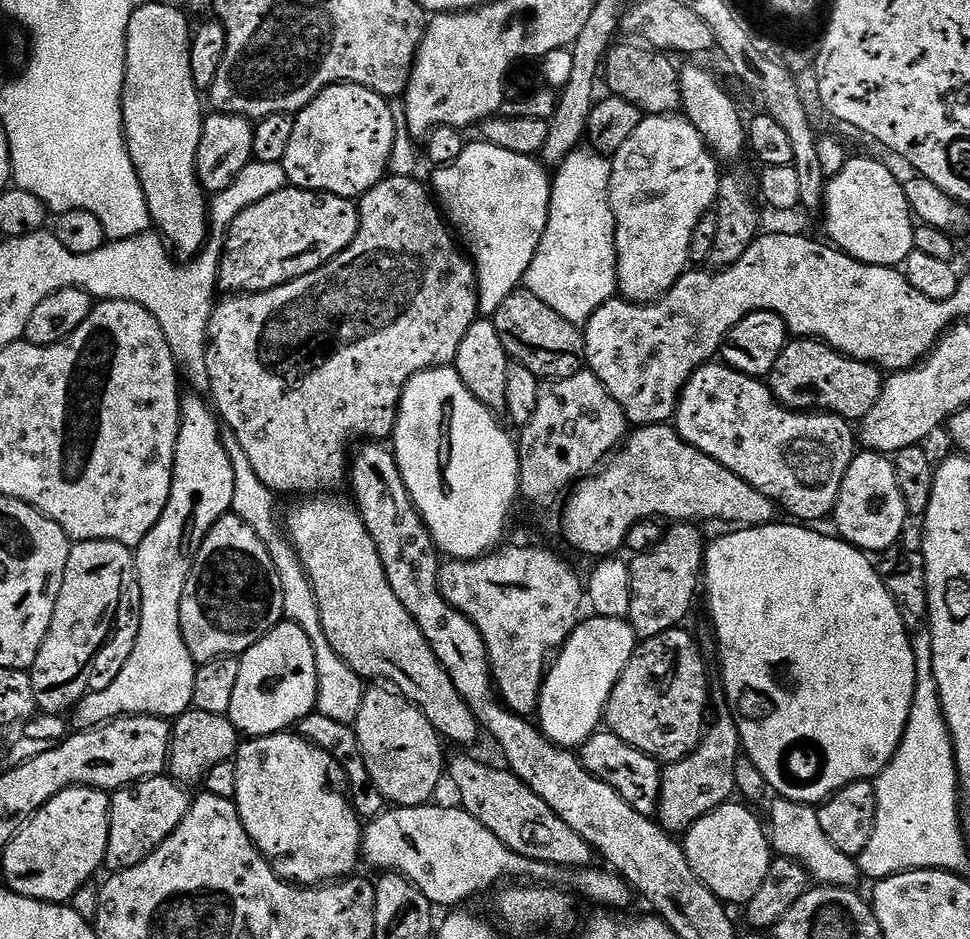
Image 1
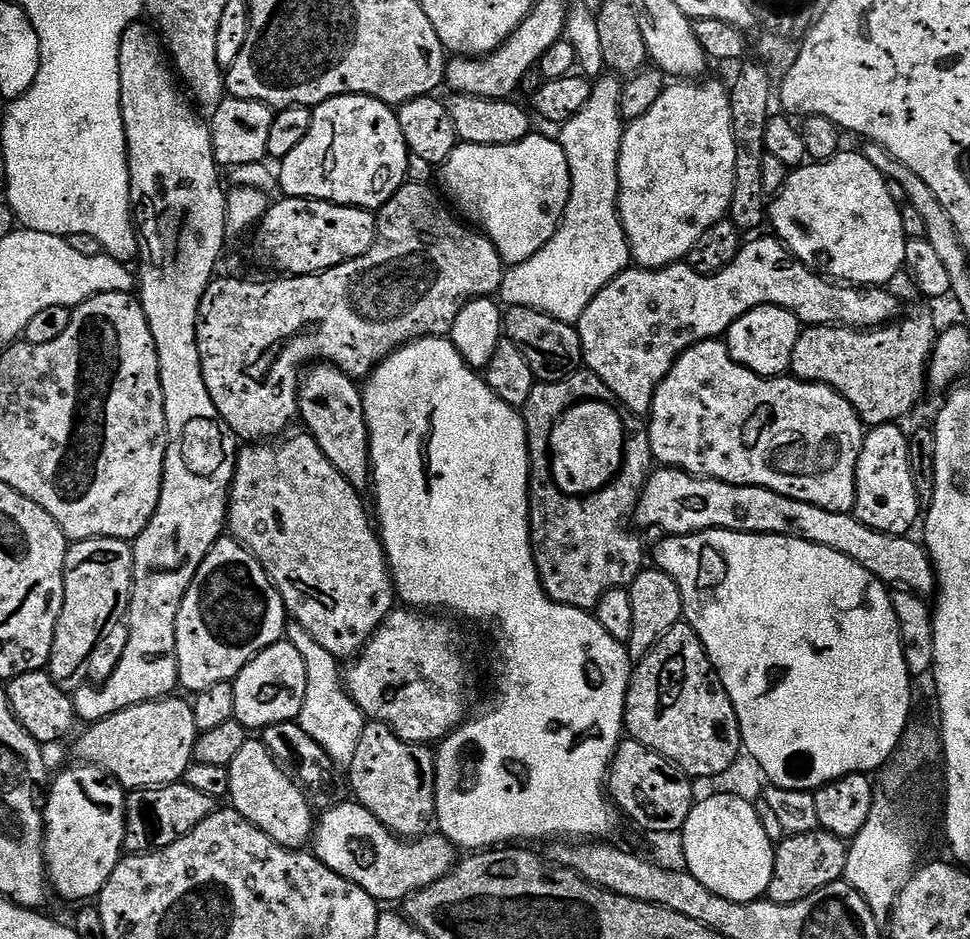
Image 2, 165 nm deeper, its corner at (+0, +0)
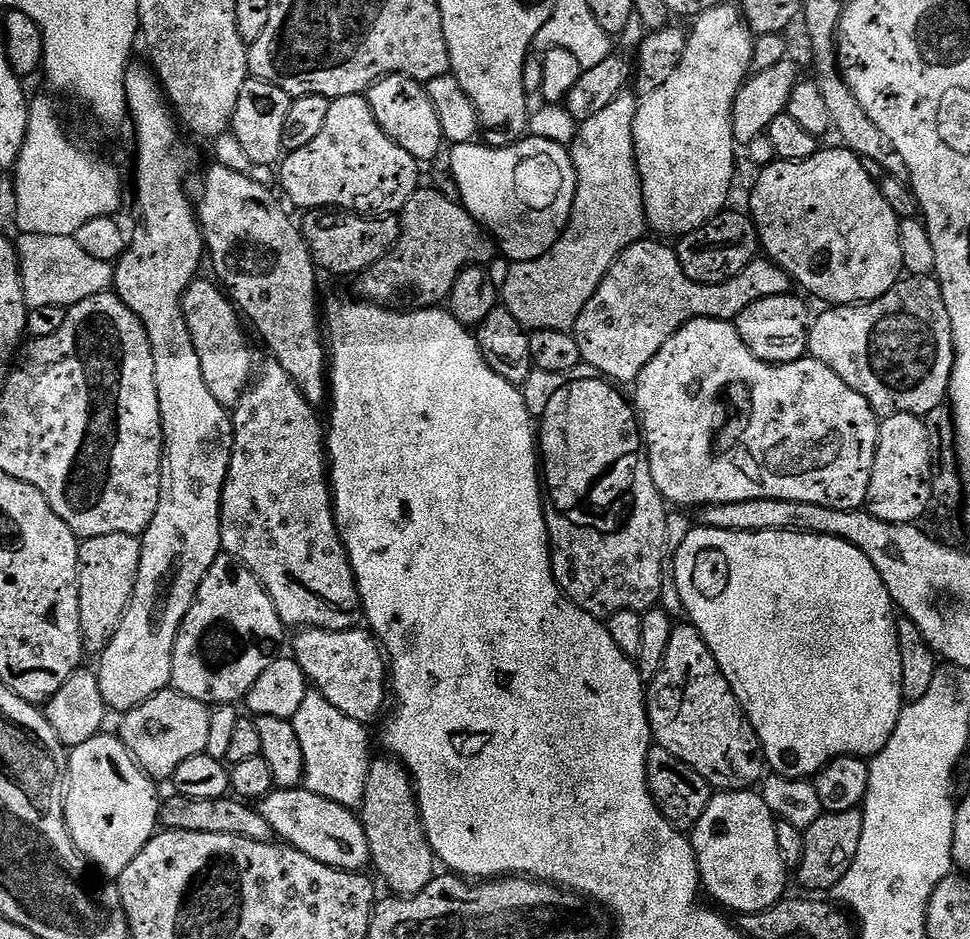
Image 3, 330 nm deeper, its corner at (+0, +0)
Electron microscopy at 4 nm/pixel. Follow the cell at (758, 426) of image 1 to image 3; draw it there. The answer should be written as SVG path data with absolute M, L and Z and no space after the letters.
M698 318L681 326L646 362L646 370L638 374L634 385L636 400L634 408L638 413L639 426L643 431L643 445L647 448L650 474L654 478L654 486L658 486L660 495L669 505L681 504L684 508L703 510L714 504L733 504L734 502L754 502L755 500L785 500L786 502L810 502L814 506L830 506L834 510L860 510L868 503L870 490L870 474L874 470L874 458L878 450L878 434L880 420L876 411L858 394L858 390L850 390L830 366L822 366L822 362L805 358L793 364L768 364L760 360L742 342L735 323L730 320L714 318Z

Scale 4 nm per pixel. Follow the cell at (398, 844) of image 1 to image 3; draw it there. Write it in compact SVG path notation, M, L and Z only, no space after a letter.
M306 787L276 788L259 801L258 810L266 822L270 822L270 830L289 848L296 848L302 854L314 858L331 868L337 868L343 872L363 873L370 864L368 855L368 843L364 827L360 824L359 815L353 809L338 806L338 802L330 802L330 798L322 798L314 794Z

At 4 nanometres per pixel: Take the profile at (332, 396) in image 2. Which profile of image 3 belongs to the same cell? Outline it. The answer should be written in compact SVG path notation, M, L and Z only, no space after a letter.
M216 164L204 176L204 193L198 196L198 219L204 233L207 255L212 268L217 272L219 283L226 289L233 304L242 313L243 319L256 327L258 335L268 347L267 355L290 374L294 386L313 406L327 401L330 396L330 353L326 347L326 332L322 327L322 300L316 289L318 265L299 223L296 224L284 213L281 197L259 184L252 176Z

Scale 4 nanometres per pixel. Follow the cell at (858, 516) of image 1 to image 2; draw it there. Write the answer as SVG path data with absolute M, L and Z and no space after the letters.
M899 423L869 427L856 467L856 519L891 536L909 535L922 516L920 499L914 490L914 478L910 470L909 433L903 432L900 427Z

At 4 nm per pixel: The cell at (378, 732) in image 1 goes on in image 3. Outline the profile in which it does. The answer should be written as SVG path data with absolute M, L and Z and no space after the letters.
M384 754L368 765L366 794L358 815L364 827L371 867L392 887L397 896L413 896L437 875L438 861L426 838L420 807L416 801L416 789L412 776L399 760Z

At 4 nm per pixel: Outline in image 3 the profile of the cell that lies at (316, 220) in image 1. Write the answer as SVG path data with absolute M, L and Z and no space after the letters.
M326 208L309 211L305 216L308 217L302 220L302 231L317 265L336 276L355 277L373 268L383 256L391 253L400 237L399 219L392 214L383 218L369 218L358 212Z

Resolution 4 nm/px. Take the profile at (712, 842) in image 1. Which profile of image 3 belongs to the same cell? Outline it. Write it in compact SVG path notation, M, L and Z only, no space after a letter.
M749 790L713 795L690 833L703 891L707 895L709 892L721 909L729 908L724 909L729 913L765 912L776 907L785 899L788 876L790 880L789 869L784 867L782 854L778 854L777 817L763 795L754 793Z

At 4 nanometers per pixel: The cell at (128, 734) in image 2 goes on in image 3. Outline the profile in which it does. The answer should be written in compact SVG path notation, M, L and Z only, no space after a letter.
M165 690L123 713L121 720L124 721L120 724L118 735L147 776L157 782L168 782L174 770L178 770L186 758L205 755L211 713L209 705L184 696L181 692Z

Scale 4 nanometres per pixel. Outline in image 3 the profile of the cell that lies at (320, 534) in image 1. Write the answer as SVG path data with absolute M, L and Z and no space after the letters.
M265 359L265 364L259 365L254 379L249 383L242 398L234 406L232 417L232 457L228 467L228 477L222 490L220 499L220 547L227 555L234 557L239 564L244 564L260 579L262 587L268 591L268 597L274 602L274 606L280 615L280 621L292 630L305 628L321 628L331 632L341 632L353 627L361 619L362 609L360 595L356 589L356 575L352 572L352 563L348 561L348 552L344 549L344 539L336 529L336 512L332 508L332 490L330 487L330 461L326 451L326 428L316 417L317 409L294 386L290 374L278 366L274 359Z

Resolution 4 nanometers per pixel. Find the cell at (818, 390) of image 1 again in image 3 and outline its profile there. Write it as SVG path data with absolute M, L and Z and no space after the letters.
M908 276L897 280L896 285L886 295L879 296L876 300L869 300L863 304L845 304L843 306L825 307L825 312L820 317L811 321L808 330L807 355L813 360L822 362L822 366L830 366L850 390L858 390L866 402L876 411L877 417L893 416L894 414L914 414L918 417L927 416L930 410L937 408L939 404L945 403L948 398L948 387L950 386L950 374L954 370L954 338L950 330L950 314L946 314L946 302L942 298L939 280L932 276Z

